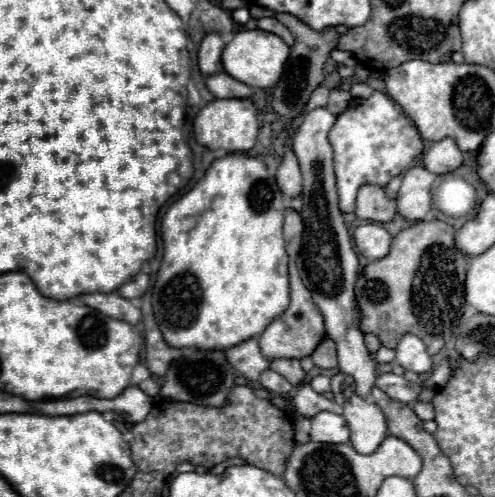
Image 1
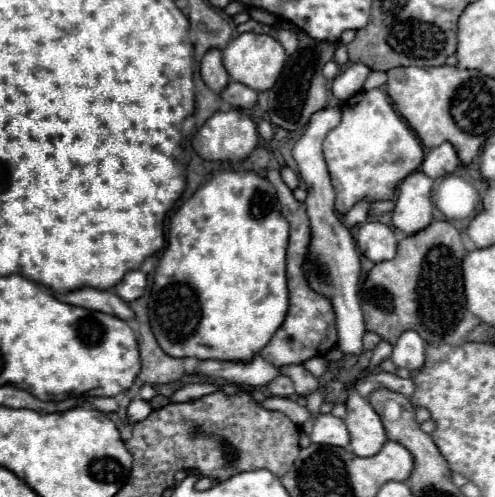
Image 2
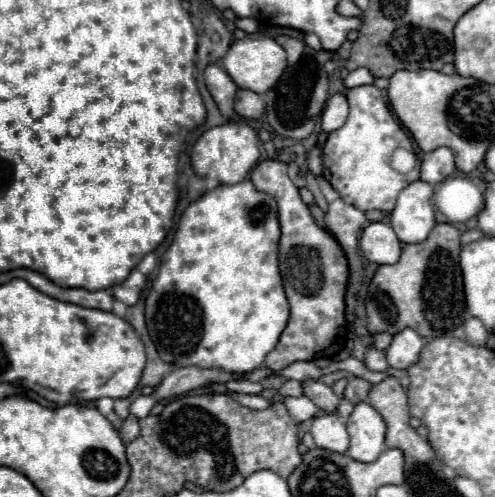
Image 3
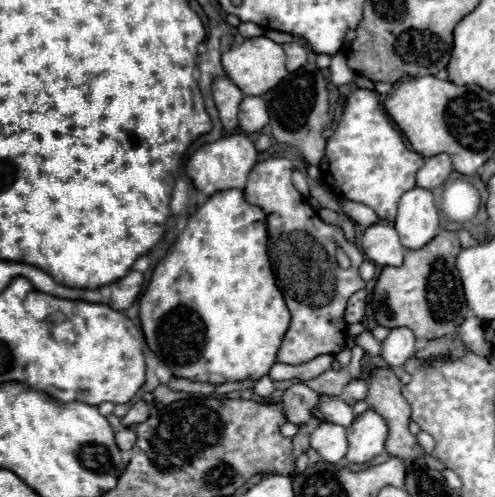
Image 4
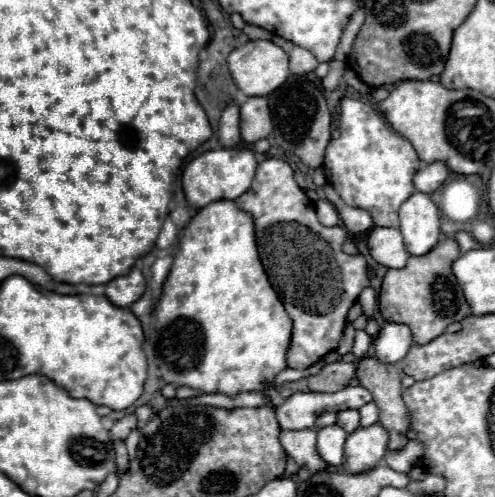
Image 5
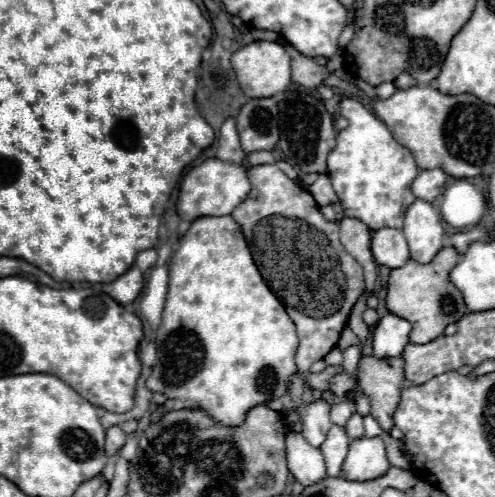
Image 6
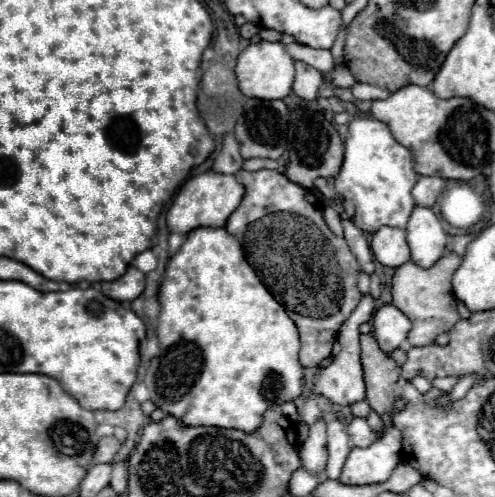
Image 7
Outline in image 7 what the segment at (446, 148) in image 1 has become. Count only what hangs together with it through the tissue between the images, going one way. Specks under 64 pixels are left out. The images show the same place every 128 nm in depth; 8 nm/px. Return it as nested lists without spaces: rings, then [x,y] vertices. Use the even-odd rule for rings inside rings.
[[[422,176],[416,186],[412,188],[412,198],[418,206],[426,206],[432,208],[436,198],[440,196],[440,192],[444,190],[444,178],[440,176]]]

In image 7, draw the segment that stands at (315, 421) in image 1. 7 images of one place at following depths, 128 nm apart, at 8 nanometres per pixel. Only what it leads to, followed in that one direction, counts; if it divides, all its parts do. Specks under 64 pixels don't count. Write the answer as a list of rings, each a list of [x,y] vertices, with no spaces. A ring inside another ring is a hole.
[[[328,418],[328,464],[326,478],[336,480],[342,472],[342,466],[350,454],[350,436],[346,432],[346,424],[338,418]]]

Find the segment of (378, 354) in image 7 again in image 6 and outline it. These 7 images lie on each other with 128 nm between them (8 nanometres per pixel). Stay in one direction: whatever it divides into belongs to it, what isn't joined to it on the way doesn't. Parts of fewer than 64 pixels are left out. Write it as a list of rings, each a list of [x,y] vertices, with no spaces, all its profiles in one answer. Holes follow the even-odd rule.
[[[346,326],[344,330],[342,330],[342,334],[340,334],[340,340],[338,340],[338,348],[340,350],[346,350],[348,346],[354,346],[354,344],[360,344],[360,340],[354,336],[354,332]],[[362,356],[358,364],[358,390],[362,390],[372,402],[372,416],[378,420],[384,432],[394,426],[392,414],[400,402],[400,390],[404,380],[402,368],[392,368],[388,360],[376,356]]]

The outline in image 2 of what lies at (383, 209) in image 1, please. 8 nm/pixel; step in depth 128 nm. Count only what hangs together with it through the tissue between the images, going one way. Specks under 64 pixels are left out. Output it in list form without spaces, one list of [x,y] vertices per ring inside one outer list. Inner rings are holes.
[[[368,198],[360,200],[346,216],[344,216],[344,222],[348,226],[354,226],[354,224],[364,224],[368,220],[368,214],[370,214],[370,208],[372,208],[372,202]]]

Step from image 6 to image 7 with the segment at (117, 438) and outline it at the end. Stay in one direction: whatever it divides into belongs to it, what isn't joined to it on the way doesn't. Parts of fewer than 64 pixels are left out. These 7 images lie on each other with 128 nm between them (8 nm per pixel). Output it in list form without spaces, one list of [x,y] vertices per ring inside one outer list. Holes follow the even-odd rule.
[[[106,436],[98,442],[98,448],[96,448],[96,454],[94,454],[94,460],[92,464],[110,464],[114,454],[118,452],[120,448],[120,442],[114,438],[114,436]]]

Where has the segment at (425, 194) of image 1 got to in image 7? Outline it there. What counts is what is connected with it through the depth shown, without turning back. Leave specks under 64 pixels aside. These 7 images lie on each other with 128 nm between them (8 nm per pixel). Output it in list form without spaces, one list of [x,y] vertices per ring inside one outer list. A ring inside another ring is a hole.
[[[416,206],[410,214],[408,226],[408,246],[412,252],[412,262],[430,268],[446,250],[446,232],[440,224],[438,214],[432,208]]]

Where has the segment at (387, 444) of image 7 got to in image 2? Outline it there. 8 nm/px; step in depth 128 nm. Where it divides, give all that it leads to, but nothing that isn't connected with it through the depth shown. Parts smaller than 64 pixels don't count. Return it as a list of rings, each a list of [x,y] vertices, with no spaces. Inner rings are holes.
[[[352,384],[348,386],[344,422],[350,432],[350,450],[356,456],[374,456],[388,440],[380,416],[374,412],[370,402],[354,390]]]

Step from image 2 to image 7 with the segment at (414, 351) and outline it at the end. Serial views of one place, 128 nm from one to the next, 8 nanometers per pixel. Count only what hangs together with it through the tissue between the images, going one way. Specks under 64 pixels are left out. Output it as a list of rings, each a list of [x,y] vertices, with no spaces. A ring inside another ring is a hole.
[[[386,304],[374,314],[372,326],[372,334],[380,344],[380,350],[390,354],[406,340],[412,322],[394,304]]]

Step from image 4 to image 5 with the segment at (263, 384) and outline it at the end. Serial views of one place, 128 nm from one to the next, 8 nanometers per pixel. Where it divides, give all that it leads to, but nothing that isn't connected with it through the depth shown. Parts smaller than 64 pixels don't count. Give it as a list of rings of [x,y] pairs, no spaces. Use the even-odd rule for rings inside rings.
[[[320,360],[318,364],[314,364],[312,368],[306,368],[306,370],[290,370],[290,368],[286,368],[274,378],[274,388],[280,388],[282,382],[290,382],[290,380],[298,380],[298,378],[306,378],[310,374],[316,374],[316,372],[322,370],[322,366],[324,366],[324,361]]]

